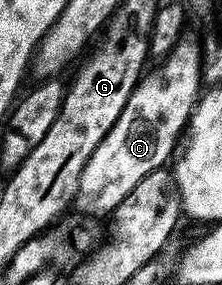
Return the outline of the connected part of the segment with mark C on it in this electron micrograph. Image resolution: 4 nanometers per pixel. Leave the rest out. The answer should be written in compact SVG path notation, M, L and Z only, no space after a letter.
M182 39L157 67L159 69L156 74L152 77L147 76L138 82L128 103L124 103L124 111L120 111L120 119L116 119L112 131L108 131L100 147L92 151L78 184L76 209L78 205L80 212L91 213L94 217L102 217L105 213L106 216L113 214L118 204L132 191L132 187L136 187L136 183L140 183L144 175L163 168L171 160L175 150L179 148L180 138L190 124L190 117L194 114L194 107L198 104L200 94L204 89L204 53L199 42L197 45L194 41Z

